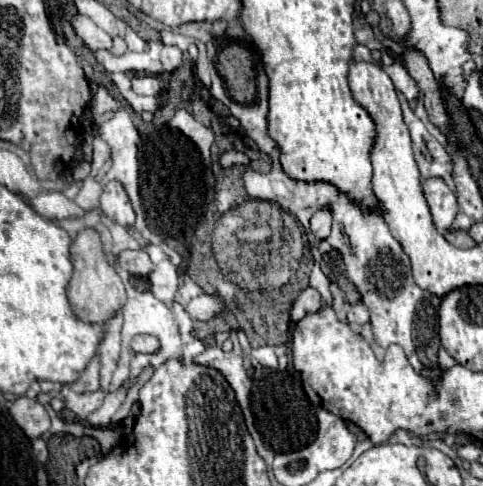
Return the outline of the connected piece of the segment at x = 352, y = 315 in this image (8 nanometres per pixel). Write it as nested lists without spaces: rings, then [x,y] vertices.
[[[363,302],[353,304],[353,306],[347,308],[347,320],[349,320],[349,324],[353,324],[353,326],[363,326],[363,324],[369,322],[369,310],[365,308]]]

